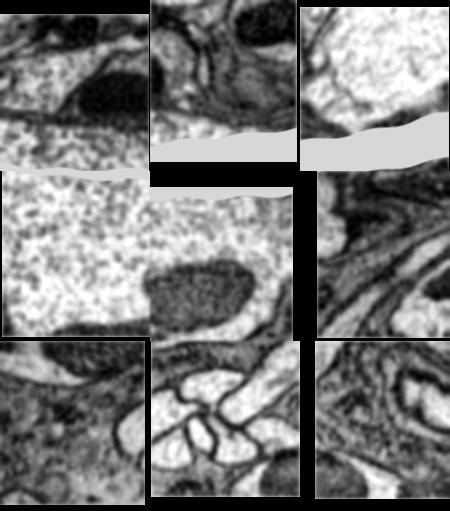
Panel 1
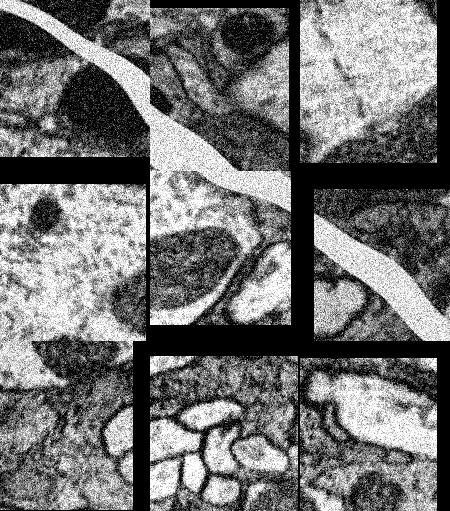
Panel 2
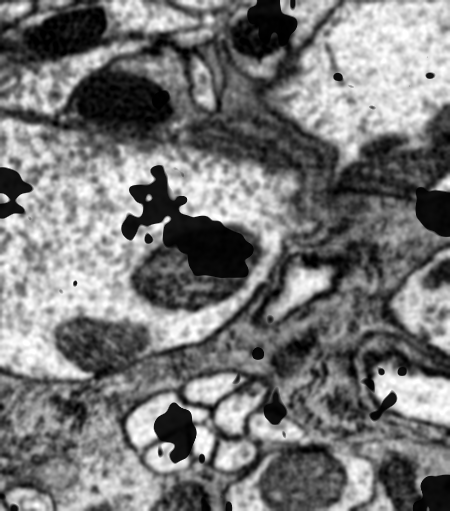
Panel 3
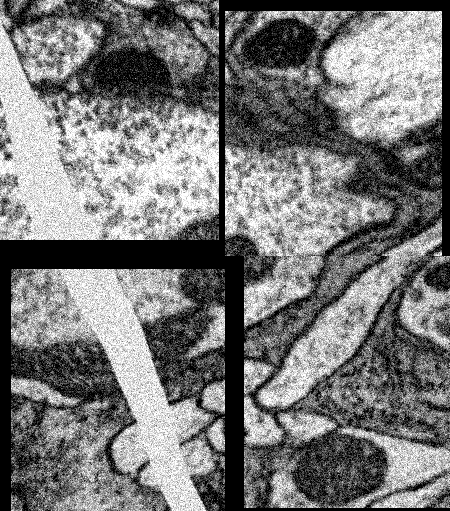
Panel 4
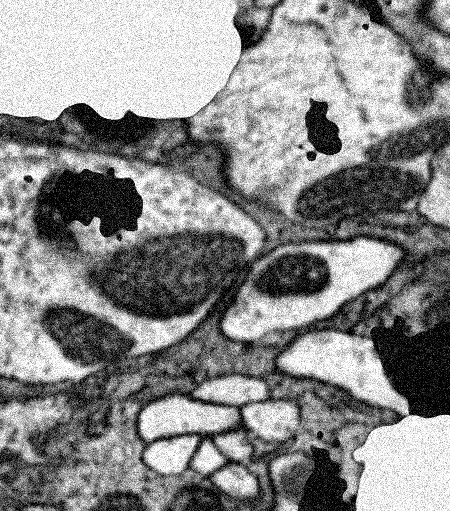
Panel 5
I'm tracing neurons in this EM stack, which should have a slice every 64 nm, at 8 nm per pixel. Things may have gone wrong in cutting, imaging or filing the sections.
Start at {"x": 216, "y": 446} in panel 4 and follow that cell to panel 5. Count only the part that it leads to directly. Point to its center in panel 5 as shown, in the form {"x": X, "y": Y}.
{"x": 208, "y": 459}

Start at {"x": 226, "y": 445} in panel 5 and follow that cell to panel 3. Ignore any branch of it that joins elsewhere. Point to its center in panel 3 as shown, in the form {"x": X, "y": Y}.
{"x": 230, "y": 418}

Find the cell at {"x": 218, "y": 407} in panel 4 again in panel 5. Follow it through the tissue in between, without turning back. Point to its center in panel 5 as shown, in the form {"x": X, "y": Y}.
{"x": 238, "y": 390}

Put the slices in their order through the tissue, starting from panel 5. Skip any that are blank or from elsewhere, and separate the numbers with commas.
5, 2, 3, 1, 4

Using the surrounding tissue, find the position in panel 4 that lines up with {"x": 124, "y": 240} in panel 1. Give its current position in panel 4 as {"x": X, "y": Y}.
{"x": 137, "y": 207}

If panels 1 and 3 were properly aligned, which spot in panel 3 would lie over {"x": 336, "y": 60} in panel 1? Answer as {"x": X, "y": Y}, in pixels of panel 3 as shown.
{"x": 339, "y": 67}

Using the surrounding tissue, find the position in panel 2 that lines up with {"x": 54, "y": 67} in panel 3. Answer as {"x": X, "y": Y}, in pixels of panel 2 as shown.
{"x": 49, "y": 60}

